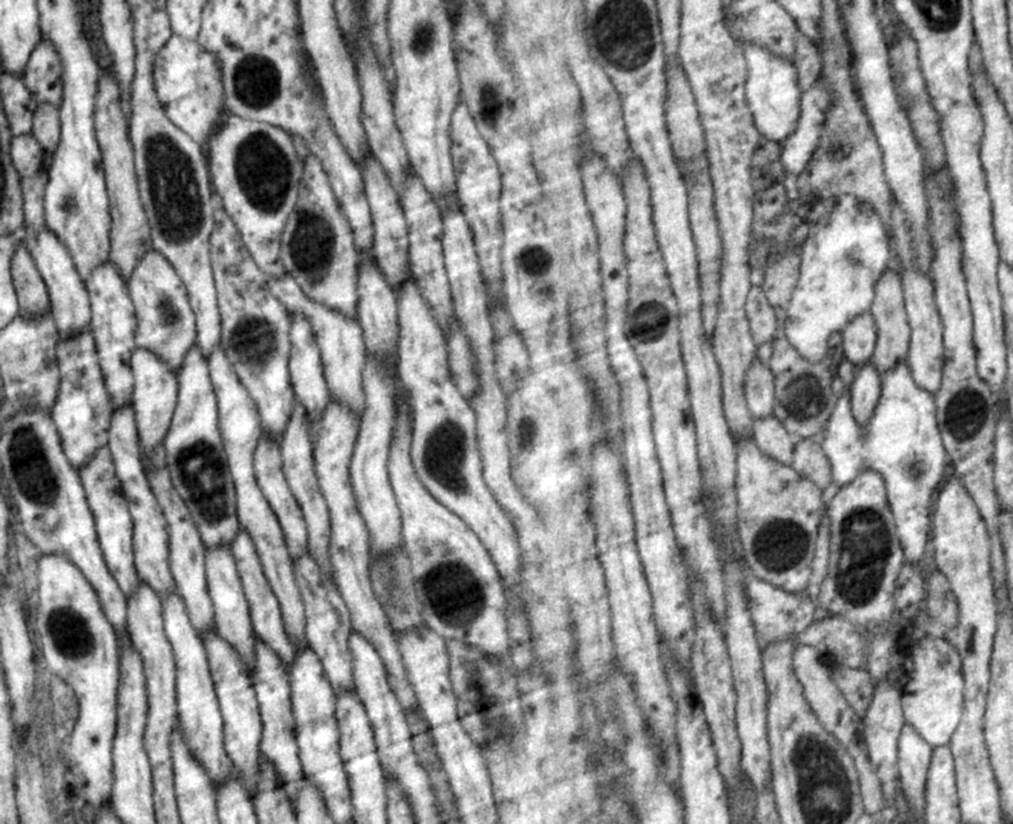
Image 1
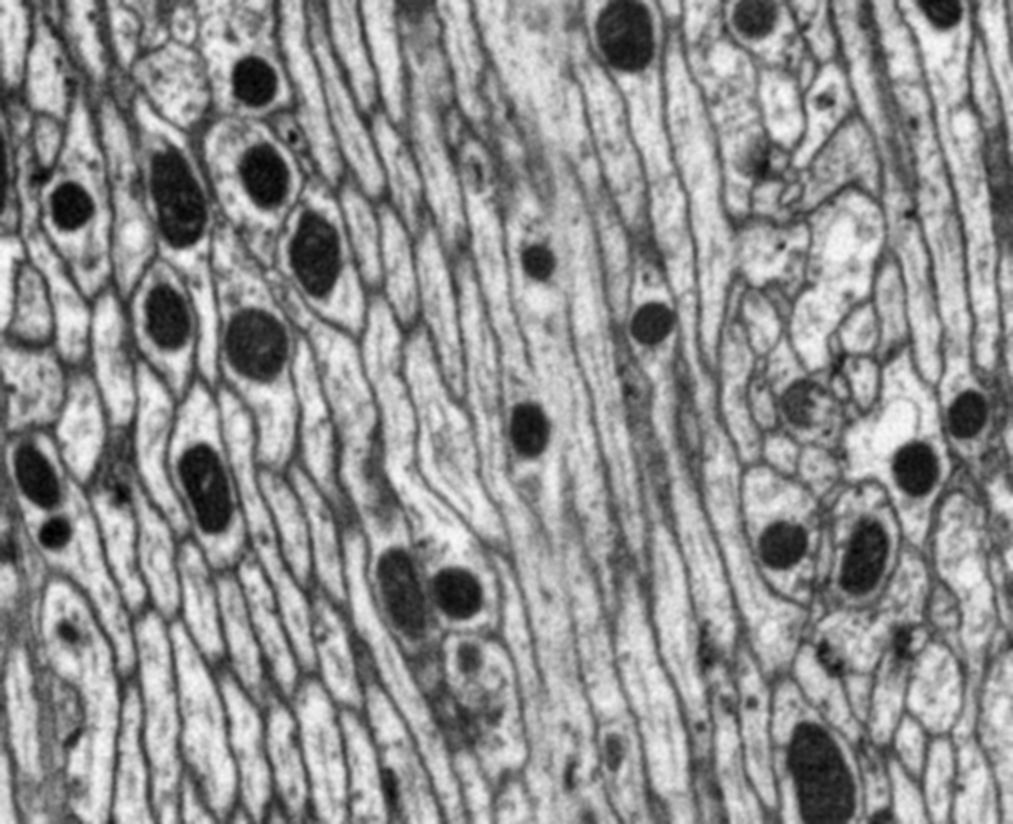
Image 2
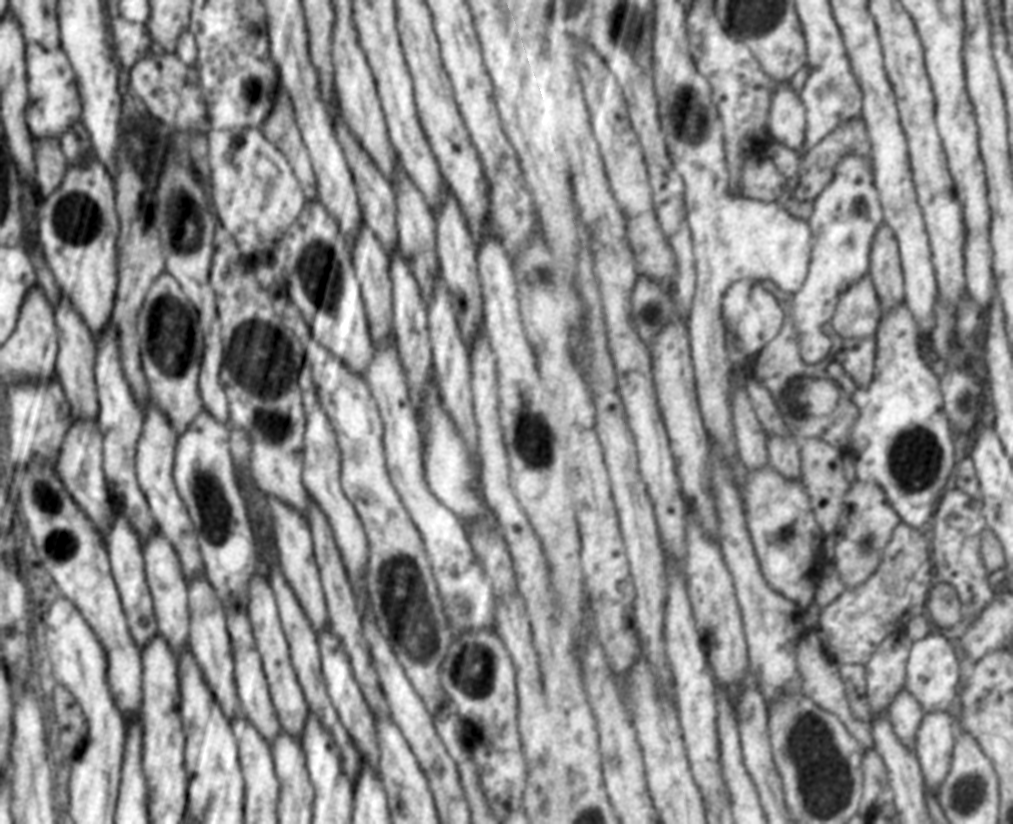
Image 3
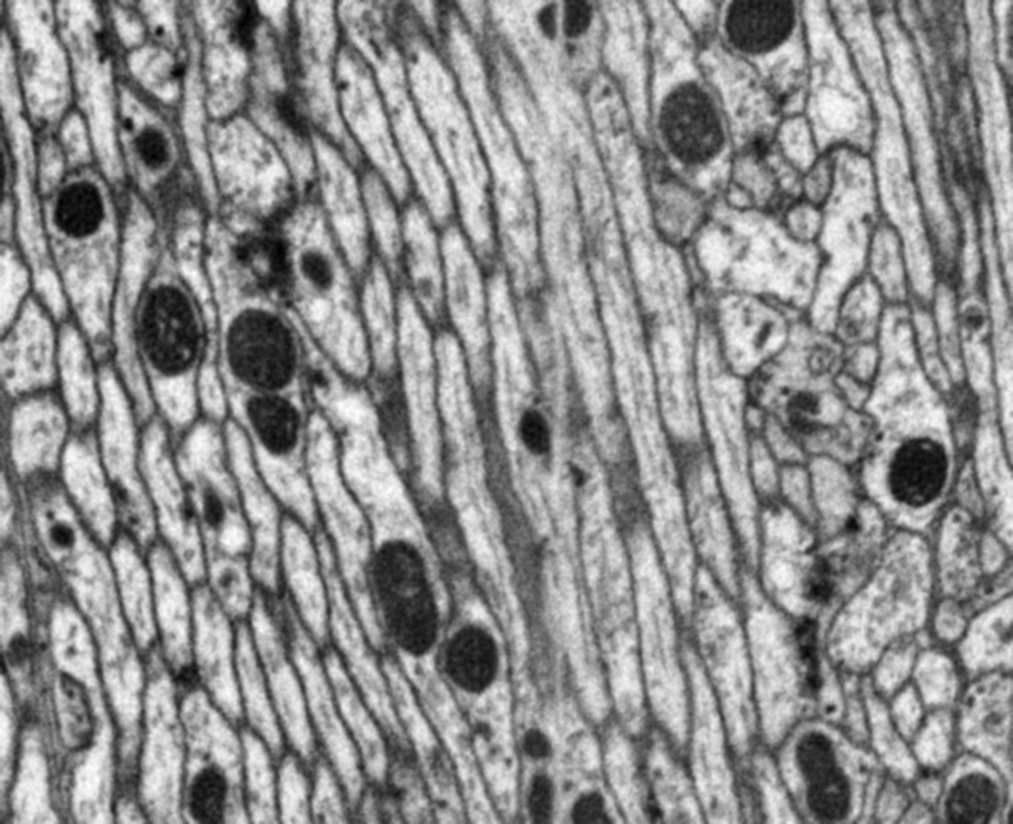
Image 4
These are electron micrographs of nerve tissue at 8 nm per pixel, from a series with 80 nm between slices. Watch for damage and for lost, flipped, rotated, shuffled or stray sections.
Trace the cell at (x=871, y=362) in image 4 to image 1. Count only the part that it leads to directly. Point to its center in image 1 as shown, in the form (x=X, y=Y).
(x=867, y=389)

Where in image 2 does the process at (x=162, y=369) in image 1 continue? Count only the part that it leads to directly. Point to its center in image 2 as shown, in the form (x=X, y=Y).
(x=153, y=421)

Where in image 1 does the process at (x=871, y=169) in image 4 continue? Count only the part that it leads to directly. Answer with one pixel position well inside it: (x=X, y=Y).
(x=848, y=250)

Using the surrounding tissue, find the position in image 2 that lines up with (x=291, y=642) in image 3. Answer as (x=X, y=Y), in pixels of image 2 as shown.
(x=289, y=631)

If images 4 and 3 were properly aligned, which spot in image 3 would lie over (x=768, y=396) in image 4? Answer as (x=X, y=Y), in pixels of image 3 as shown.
(x=766, y=385)

